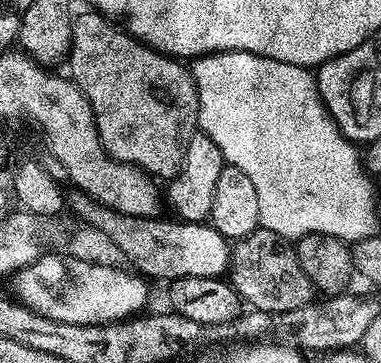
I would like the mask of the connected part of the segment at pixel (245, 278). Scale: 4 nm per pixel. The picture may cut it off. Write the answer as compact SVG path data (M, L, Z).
M261 226L233 244L228 279L239 296L249 306L251 303L254 311L281 313L300 309L316 299L314 283L308 273L300 269L295 244Z

